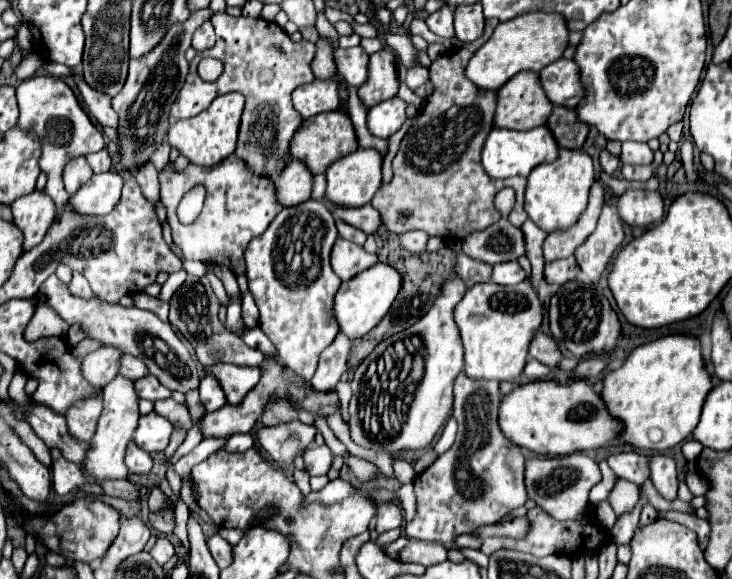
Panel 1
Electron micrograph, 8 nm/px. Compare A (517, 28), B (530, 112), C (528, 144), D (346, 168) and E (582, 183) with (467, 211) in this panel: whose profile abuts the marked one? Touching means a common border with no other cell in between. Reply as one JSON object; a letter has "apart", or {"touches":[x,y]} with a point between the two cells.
{"A":{"touches":[470,59]},"B":{"touches":[495,109]},"C":{"touches":[482,163]},"D":{"touches":[375,194]},"E":{"touches":[523,200]}}

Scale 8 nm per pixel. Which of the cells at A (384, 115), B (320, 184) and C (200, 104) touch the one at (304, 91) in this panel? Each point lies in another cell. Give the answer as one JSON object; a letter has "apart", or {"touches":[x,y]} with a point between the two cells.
{"A":"apart","B":"apart","C":{"touches":[292,100]}}

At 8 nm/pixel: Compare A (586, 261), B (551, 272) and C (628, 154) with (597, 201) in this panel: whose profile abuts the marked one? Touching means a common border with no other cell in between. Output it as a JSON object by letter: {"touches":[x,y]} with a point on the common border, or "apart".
{"A":{"touches":[591,231]},"B":{"touches":[559,259]},"C":"apart"}

